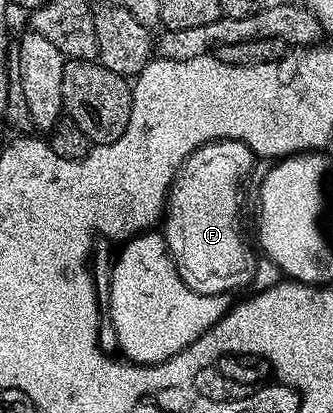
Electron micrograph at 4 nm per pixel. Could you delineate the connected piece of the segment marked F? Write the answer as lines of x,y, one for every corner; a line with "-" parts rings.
232,140
207,142
185,159
181,169
177,171
173,185
169,188
167,205
163,210
163,235
173,262
178,268
194,266
195,269
201,270
191,278
194,287
205,288
209,286
208,282
216,280
215,271
205,271
208,266
222,266
225,270
241,270
241,278
245,284
253,281
257,262
252,258
252,248
241,239
241,226
237,223
237,217
241,214
241,189
244,188
245,181
253,170
253,161
255,161
253,151
242,142

